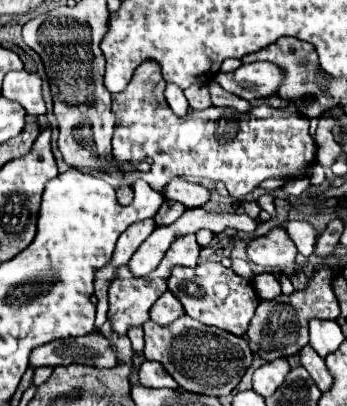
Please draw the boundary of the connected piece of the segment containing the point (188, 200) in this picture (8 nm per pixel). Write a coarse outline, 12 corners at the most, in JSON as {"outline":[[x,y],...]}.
{"outline":[[185,178],[165,184],[163,198],[185,208],[207,202],[209,192]]}

